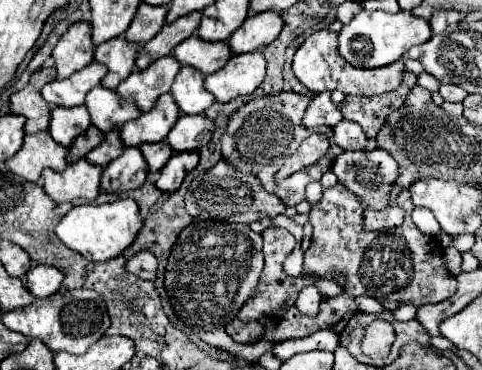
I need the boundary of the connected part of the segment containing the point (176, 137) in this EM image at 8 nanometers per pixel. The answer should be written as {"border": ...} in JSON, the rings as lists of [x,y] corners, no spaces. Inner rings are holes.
{"border":[[[199,114],[199,116],[179,116],[177,124],[171,128],[167,142],[175,152],[187,152],[187,150],[197,150],[197,146],[207,144],[211,140],[211,134],[215,130],[215,124]]]}

